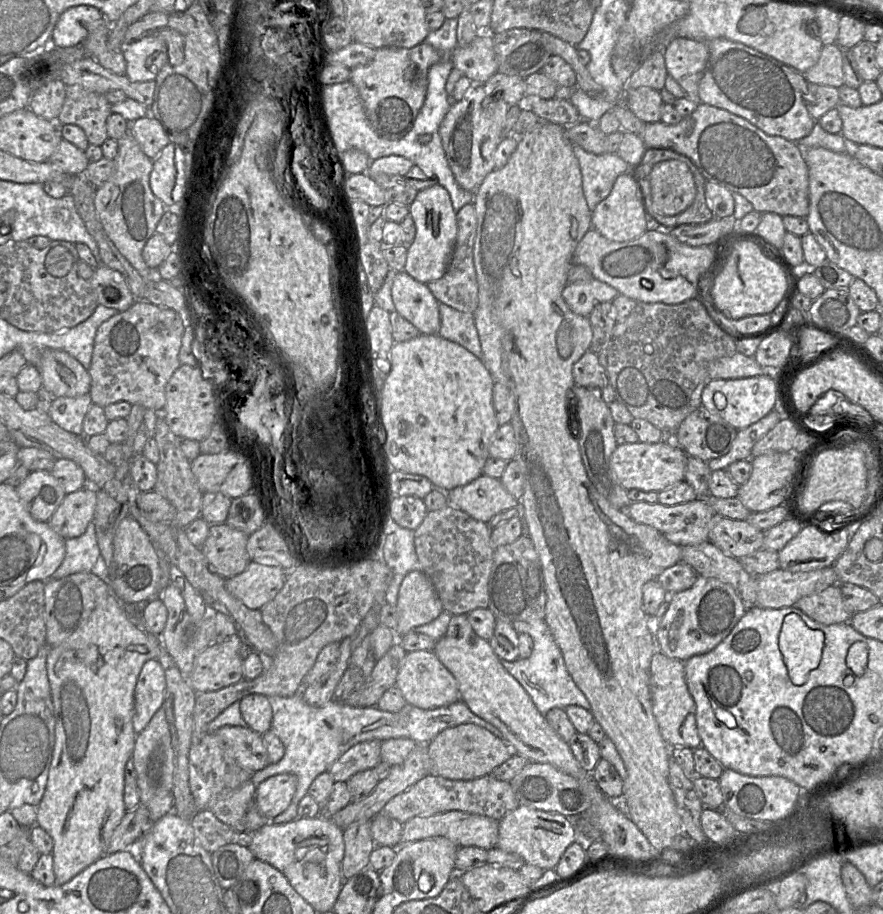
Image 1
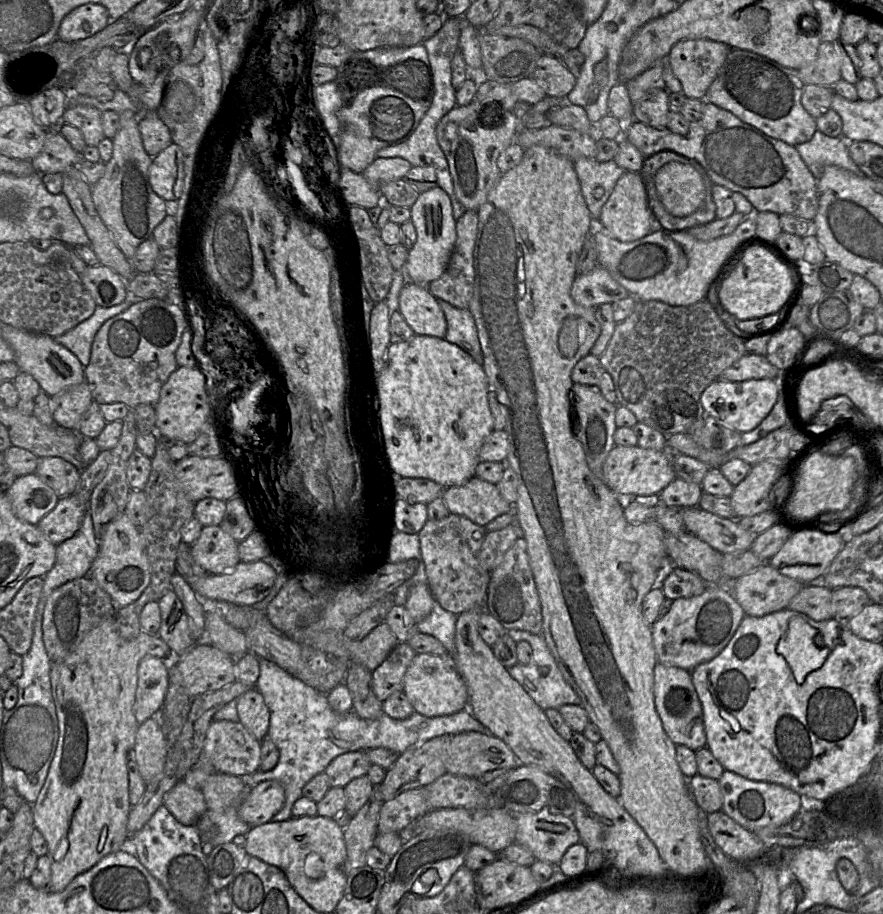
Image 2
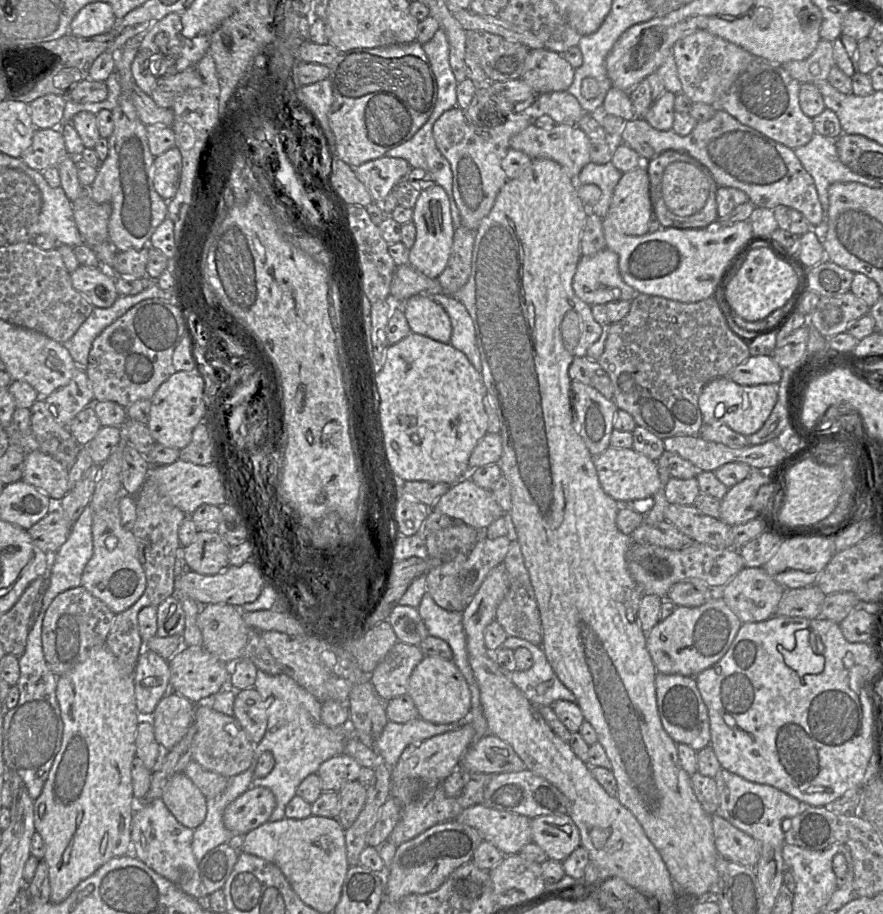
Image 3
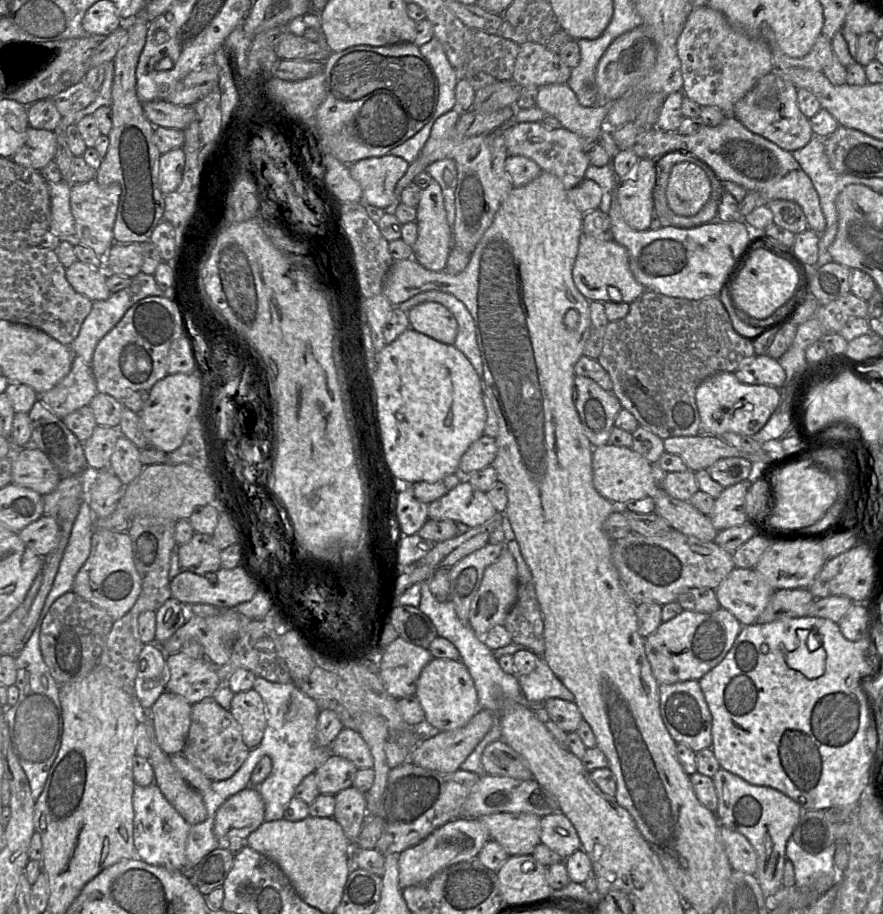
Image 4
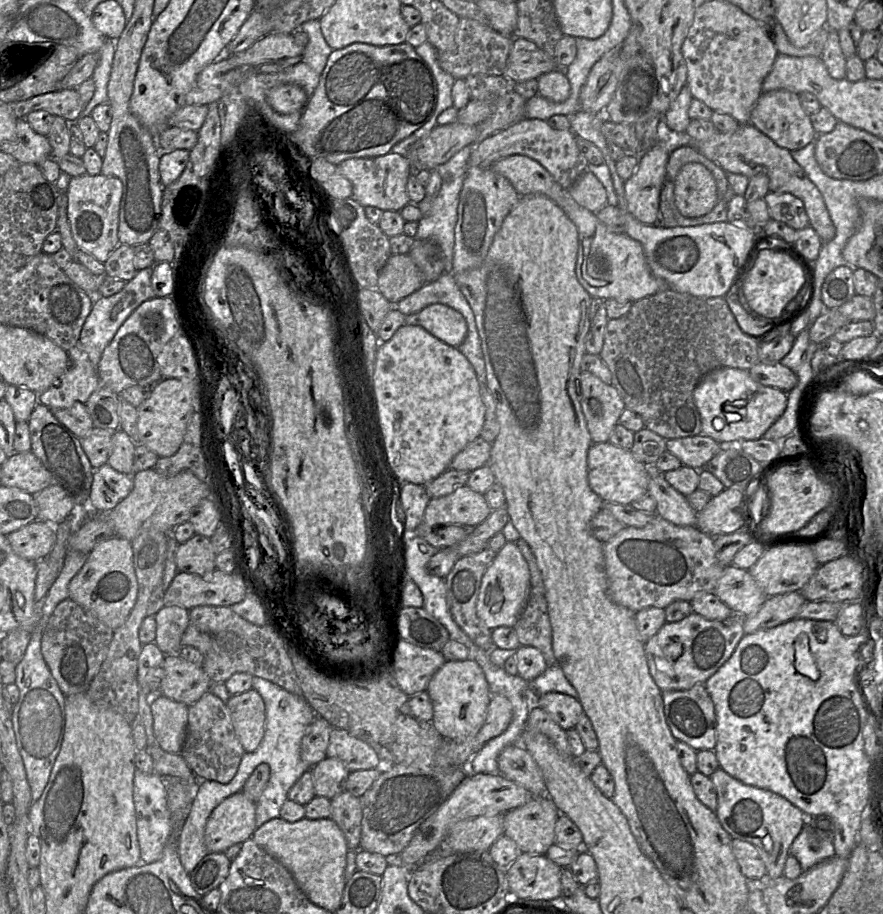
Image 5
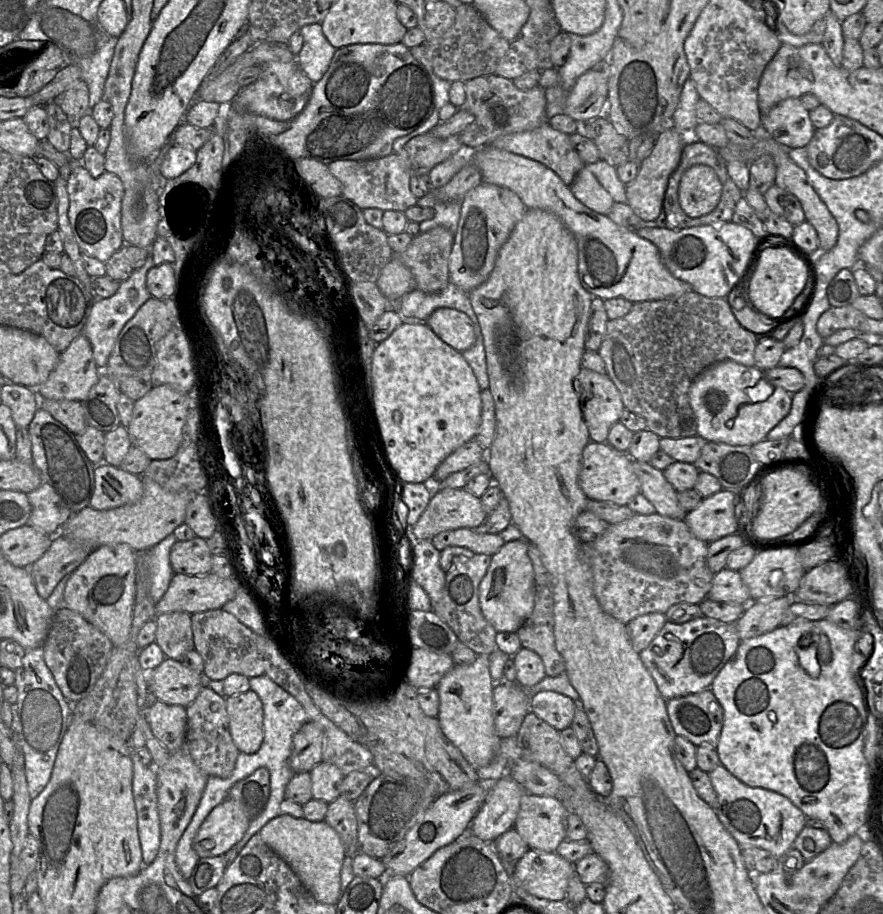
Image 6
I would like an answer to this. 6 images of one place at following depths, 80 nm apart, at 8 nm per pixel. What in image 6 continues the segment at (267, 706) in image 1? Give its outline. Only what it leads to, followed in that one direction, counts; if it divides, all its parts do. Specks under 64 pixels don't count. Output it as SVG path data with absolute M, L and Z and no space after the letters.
M251 689L239 695L226 697L229 729L238 750L244 754L256 753L263 742L263 705Z

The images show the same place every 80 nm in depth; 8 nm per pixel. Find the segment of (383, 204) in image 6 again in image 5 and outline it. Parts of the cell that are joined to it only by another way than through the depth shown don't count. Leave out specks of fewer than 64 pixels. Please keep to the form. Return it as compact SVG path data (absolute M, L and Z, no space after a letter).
M390 152L374 158L347 159L337 166L340 173L352 183L352 197L363 207L373 206L382 211L400 212L410 203L407 182L411 167L406 157Z

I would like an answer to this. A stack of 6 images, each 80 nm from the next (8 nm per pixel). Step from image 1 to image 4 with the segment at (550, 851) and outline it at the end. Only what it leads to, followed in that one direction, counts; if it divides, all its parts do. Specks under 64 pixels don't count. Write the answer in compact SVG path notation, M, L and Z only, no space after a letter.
M556 812L540 819L540 842L566 859L581 849L581 841L571 821Z

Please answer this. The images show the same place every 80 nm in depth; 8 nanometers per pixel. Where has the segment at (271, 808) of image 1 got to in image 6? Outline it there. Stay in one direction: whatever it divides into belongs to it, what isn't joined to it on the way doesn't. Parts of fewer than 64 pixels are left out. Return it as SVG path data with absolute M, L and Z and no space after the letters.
M225 799L203 821L192 847L199 858L222 856L243 838L249 825L250 820L240 804Z

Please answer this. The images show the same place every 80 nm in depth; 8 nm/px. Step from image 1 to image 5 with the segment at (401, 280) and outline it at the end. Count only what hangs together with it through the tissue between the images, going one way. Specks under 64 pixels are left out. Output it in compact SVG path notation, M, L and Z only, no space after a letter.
M441 303L430 304L416 315L407 316L406 324L418 324L434 337L458 348L467 336L467 323L457 310Z

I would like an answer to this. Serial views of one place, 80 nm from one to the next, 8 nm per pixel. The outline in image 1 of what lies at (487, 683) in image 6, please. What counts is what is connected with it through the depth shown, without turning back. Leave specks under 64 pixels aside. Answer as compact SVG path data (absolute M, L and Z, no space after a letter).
M434 651L408 652L398 672L395 686L399 688L408 704L425 710L448 706L460 700L455 677L441 663Z

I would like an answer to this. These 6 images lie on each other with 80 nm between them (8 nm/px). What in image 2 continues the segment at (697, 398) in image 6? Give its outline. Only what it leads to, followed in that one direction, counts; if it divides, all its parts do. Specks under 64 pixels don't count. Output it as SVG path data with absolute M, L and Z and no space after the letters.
M717 379L702 392L700 401L706 414L722 421L740 433L756 428L774 407L778 396L777 379L726 381Z

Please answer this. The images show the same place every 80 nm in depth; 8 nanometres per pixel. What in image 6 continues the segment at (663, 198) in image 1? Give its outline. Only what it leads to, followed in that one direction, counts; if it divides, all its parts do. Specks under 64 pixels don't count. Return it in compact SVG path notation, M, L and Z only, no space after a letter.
M694 165L684 172L679 185L679 203L691 218L712 212L720 202L723 184L708 165Z

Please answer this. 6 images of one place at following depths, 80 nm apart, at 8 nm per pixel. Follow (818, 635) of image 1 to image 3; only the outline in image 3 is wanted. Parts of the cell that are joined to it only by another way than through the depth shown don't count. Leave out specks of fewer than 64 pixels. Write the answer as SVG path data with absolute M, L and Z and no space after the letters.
M809 629L797 630L795 632L796 646L793 650L778 646L778 651L782 654L786 664L801 677L805 674L820 673L825 664L824 656L814 651L814 648L819 648L818 642L820 641L814 640L812 646L811 635Z

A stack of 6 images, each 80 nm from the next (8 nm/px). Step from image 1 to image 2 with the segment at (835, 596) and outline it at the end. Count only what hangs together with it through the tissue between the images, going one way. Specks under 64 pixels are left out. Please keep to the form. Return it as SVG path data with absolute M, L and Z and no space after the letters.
M822 583L804 585L788 604L788 609L806 614L815 621L834 618L832 590Z

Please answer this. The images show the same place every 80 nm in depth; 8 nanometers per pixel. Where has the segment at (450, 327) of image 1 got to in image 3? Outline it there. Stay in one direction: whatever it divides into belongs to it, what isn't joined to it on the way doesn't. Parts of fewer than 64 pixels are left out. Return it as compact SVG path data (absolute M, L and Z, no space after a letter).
M449 294L427 296L439 303L451 320L452 333L449 343L454 348L463 352L473 367L481 374L482 364L476 343L475 328L466 307Z

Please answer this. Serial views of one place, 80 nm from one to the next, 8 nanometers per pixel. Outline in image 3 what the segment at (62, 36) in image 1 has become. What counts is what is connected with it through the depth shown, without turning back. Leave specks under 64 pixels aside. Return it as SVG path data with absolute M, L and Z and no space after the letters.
M93 2L83 7L74 17L70 25L70 34L78 37L92 37L110 32L116 25L110 4Z

